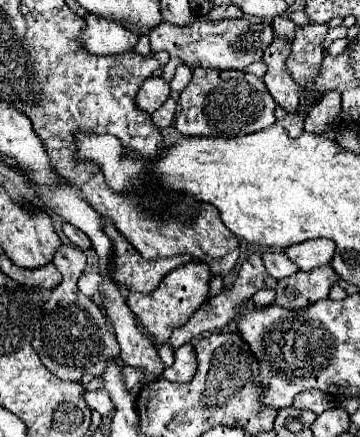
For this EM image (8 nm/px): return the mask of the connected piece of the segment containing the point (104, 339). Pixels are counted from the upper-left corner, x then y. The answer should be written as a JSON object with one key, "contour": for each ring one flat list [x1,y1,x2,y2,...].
{"contour":[[61,244,55,252,53,264,63,274,61,284,53,288,51,298,43,306,43,318,35,328,33,346,41,358,41,362,61,380,81,382,91,380,103,374,107,358,117,356,117,340,107,324,101,308,87,296,83,296,77,288,77,280,85,270,87,256,83,250,73,248,69,244]]}

